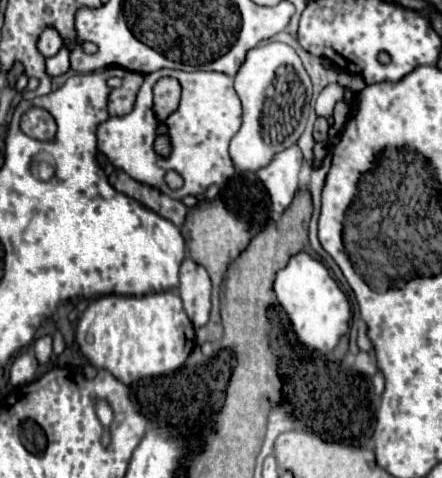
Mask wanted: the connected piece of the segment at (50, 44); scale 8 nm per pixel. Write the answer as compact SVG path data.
M46 28L46 30L42 32L40 40L38 40L38 50L40 50L40 54L42 54L44 58L50 58L50 56L56 56L60 48L62 48L62 40L60 40L58 32L52 30L52 28Z

